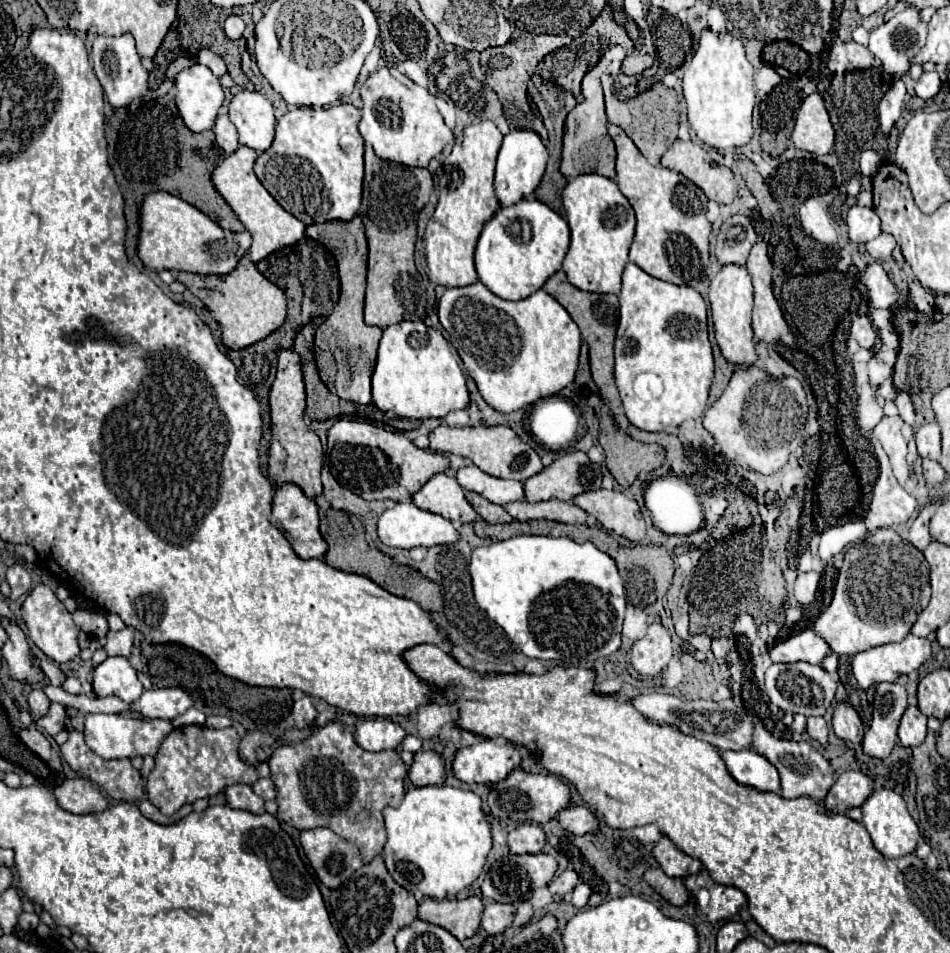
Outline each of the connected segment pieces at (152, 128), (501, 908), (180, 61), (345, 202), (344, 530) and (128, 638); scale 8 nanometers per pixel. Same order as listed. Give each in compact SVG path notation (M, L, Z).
M164 94L160 98L142 102L134 108L128 118L120 126L120 138L116 144L114 154L114 176L124 196L124 216L126 216L126 256L132 260L136 256L136 242L138 242L138 208L146 194L164 190L164 192L178 192L182 200L202 210L208 218L220 224L224 230L242 232L244 226L232 212L232 208L224 202L224 198L214 190L210 180L210 172L220 162L220 148L214 142L214 132L206 130L200 134L190 132L184 122L182 130L176 130L176 120L182 120L174 98Z
M490 902L486 904L484 912L482 912L482 928L496 936L502 934L514 920L516 908L512 904L500 904L500 902Z
M186 57L177 58L169 65L166 77L170 78L171 80L175 80L175 77L177 76L178 73L194 65L194 63L195 62L192 58Z
M340 104L334 108L292 108L276 122L276 136L268 150L264 150L254 164L254 172L272 198L292 216L304 224L328 222L328 220L352 220L362 202L362 178L364 178L364 140L358 123L360 110L352 104Z
M328 508L326 516L320 520L320 532L322 532L324 540L328 542L328 564L332 568L366 576L372 582L376 582L378 586L382 586L384 590L388 590L390 594L418 602L426 612L440 612L442 610L444 602L442 602L442 594L440 594L438 584L420 576L414 568L400 566L400 564L392 562L390 556L384 556L378 550L372 550L366 542L364 526L362 526L360 518L356 518L354 514L348 514L344 510Z
M124 628L120 632L108 632L108 642L104 646L104 650L108 652L108 656L130 656L130 650L133 648L134 630L132 628Z

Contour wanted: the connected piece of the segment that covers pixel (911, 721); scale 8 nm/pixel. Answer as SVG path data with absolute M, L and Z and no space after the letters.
M908 706L908 710L902 716L900 728L898 728L898 738L904 748L914 748L920 746L926 738L926 716L916 708Z

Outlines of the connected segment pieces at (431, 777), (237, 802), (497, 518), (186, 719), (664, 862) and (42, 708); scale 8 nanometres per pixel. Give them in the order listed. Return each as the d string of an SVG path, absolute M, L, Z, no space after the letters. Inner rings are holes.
M420 750L408 770L408 778L414 786L440 786L446 780L446 762L434 750Z
M234 784L226 790L228 806L238 810L248 810L252 814L264 814L264 800L254 794L254 790L246 784Z
M464 490L464 494L466 494L466 500L470 502L470 506L482 516L482 520L486 520L490 524L506 524L512 520L510 514L502 506L488 502L484 496L480 496L476 492L468 492L468 490Z
M195 707L190 708L186 713L172 720L175 728L189 725L204 725L206 715Z
M666 836L654 846L652 850L654 858L658 860L660 868L668 874L668 876L678 876L678 878L686 878L692 874L698 874L702 868L702 862L684 854L680 848L674 846L672 840L668 840Z
M34 688L26 698L28 698L30 714L34 714L34 718L40 718L40 716L46 714L46 710L50 706L50 700L46 698L46 694L40 688Z

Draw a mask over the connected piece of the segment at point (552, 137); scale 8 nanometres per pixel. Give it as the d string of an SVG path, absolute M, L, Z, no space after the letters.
M538 75L532 76L528 82L528 94L540 110L551 147L562 148L566 116L576 106L576 99L570 92Z

